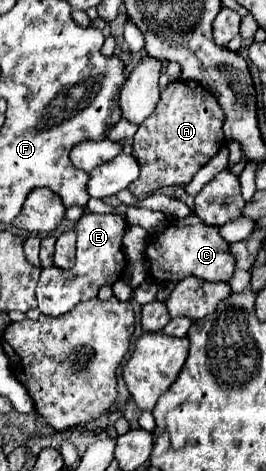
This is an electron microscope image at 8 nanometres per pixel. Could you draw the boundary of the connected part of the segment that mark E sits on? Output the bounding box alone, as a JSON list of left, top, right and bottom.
[37,212,127,316]

